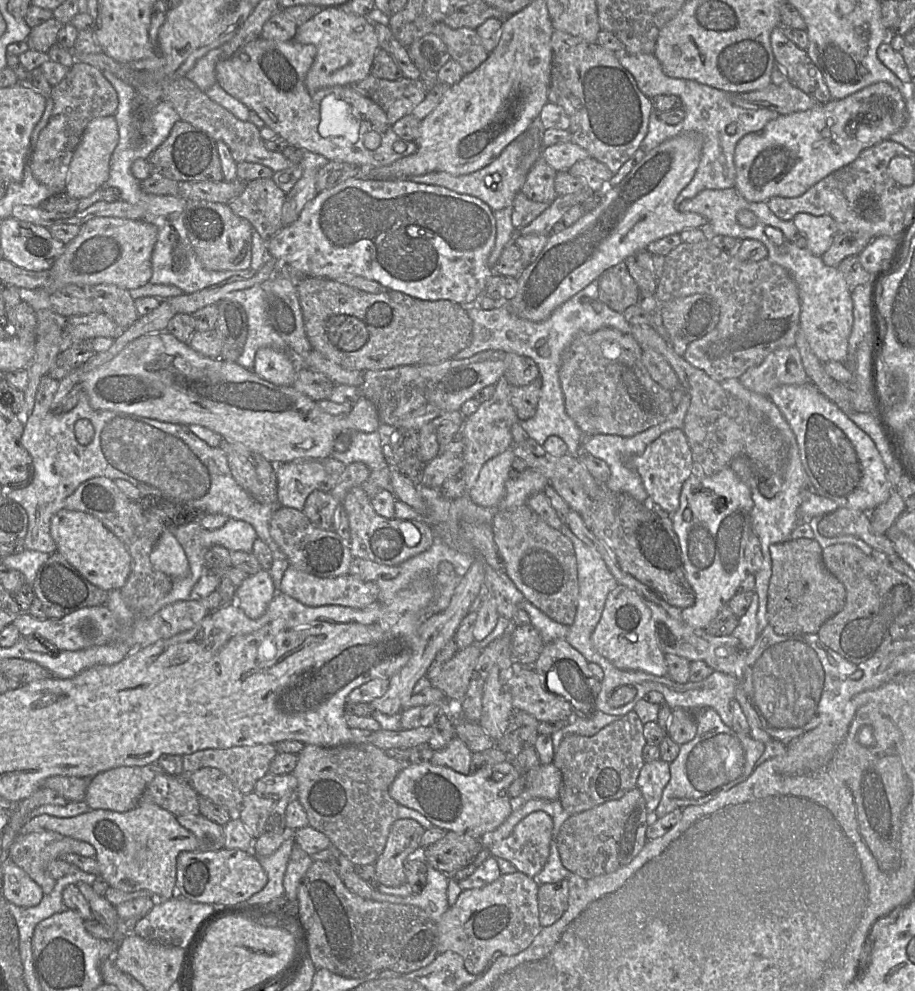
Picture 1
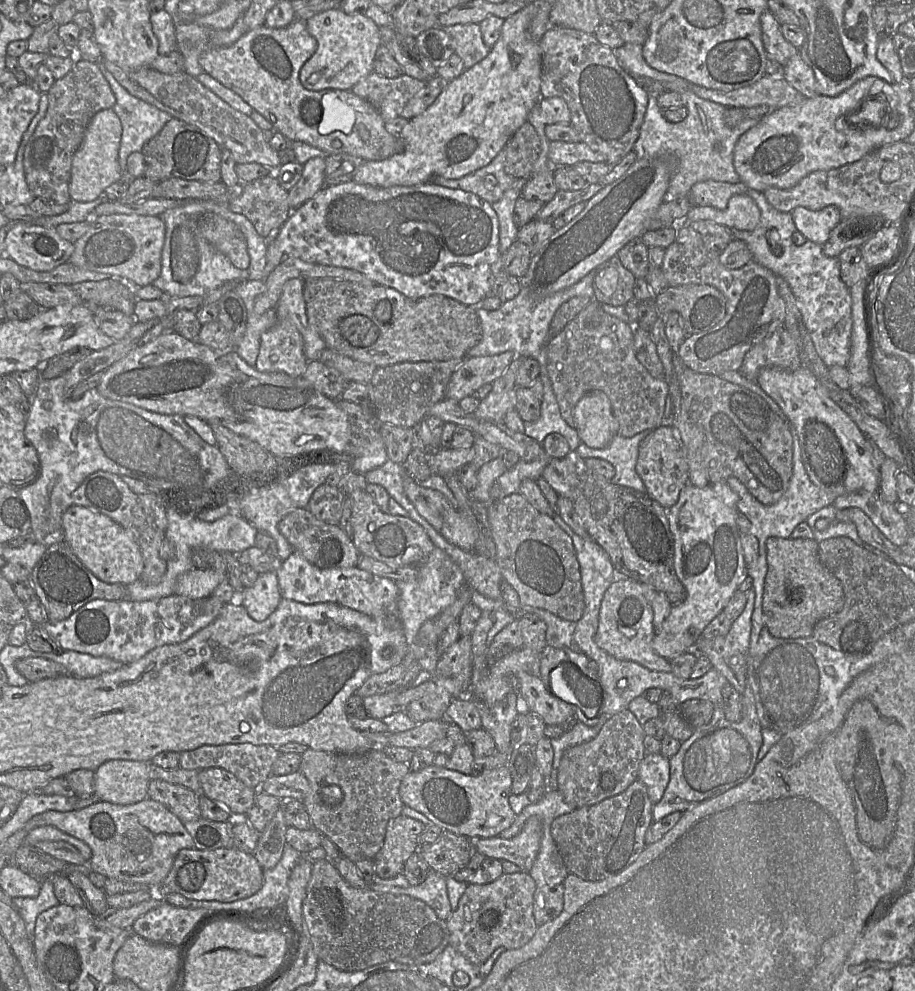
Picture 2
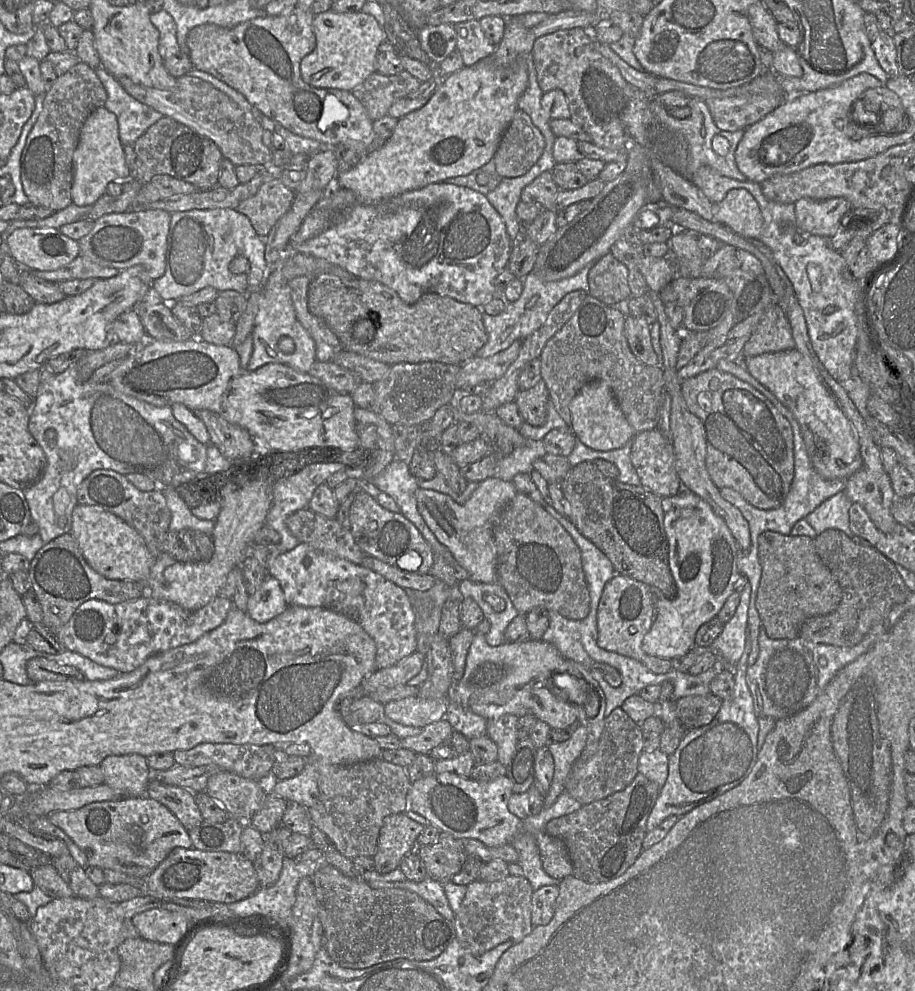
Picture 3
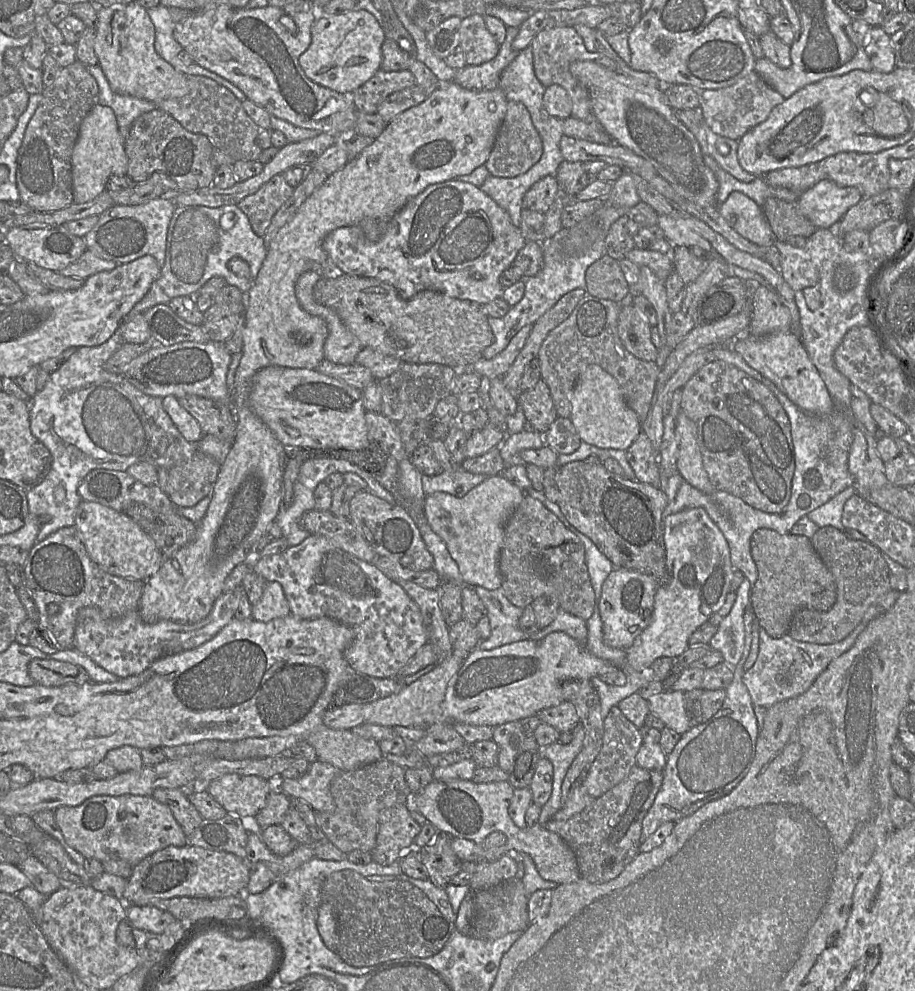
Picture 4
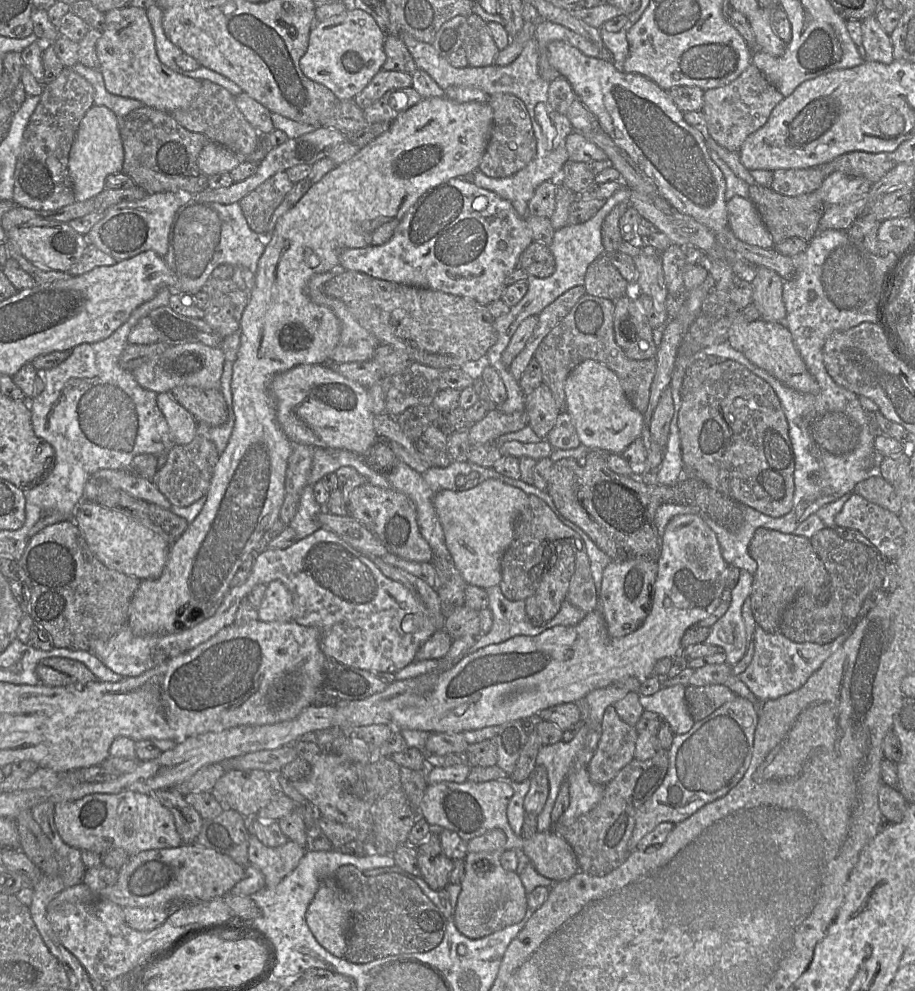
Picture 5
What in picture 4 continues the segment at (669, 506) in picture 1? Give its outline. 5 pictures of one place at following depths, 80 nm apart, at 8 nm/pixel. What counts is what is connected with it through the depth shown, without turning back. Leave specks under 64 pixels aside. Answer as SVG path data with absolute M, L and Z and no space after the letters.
M643 431L627 449L626 459L639 482L660 487L659 453Z

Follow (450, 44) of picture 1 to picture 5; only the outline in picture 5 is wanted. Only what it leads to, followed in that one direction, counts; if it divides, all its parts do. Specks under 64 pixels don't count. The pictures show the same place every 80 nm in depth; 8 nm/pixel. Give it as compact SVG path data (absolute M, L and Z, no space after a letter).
M477 14L467 17L466 34L463 41L468 63L473 67L493 65L500 52L487 23Z

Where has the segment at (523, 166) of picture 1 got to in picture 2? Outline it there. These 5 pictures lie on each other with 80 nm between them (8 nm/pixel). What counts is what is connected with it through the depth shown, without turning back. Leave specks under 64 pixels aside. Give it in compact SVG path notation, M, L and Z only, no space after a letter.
M504 148L486 166L459 179L434 177L429 182L442 187L471 192L490 204L499 201L515 182L504 170L506 152Z

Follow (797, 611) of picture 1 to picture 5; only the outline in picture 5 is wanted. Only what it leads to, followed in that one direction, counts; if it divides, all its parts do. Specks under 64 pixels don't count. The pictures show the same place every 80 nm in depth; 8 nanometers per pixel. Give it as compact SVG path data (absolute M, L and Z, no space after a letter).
M758 528L750 542L749 554L757 563L750 602L758 626L768 633L779 632L782 614L799 593L808 593L818 600L827 599L830 577L810 540L794 534Z

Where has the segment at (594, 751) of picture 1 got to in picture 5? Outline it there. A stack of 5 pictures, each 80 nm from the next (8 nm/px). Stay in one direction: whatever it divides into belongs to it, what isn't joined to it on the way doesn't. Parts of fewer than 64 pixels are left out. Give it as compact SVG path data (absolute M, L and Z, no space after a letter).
M613 705L607 707L602 721L602 734L588 765L590 780L607 785L627 764L635 759L638 731L622 721Z

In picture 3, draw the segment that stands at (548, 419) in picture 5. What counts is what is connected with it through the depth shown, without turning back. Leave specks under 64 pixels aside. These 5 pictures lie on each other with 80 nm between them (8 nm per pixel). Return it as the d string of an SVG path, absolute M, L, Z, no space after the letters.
M543 379L530 389L519 389L515 398L522 419L532 426L545 423L548 401L549 392Z

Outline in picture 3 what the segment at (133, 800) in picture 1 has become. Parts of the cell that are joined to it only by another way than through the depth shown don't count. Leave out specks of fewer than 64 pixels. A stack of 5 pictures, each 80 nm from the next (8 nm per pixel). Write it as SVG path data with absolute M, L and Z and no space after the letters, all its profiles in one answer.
M139 754L107 756L99 764L104 783L120 797L146 797L152 770Z

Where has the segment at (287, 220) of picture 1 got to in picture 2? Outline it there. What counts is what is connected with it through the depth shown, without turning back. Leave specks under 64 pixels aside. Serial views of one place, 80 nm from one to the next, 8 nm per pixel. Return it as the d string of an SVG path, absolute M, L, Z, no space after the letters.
M325 157L309 159L297 184L288 192L288 203L293 211L312 199L325 187Z

